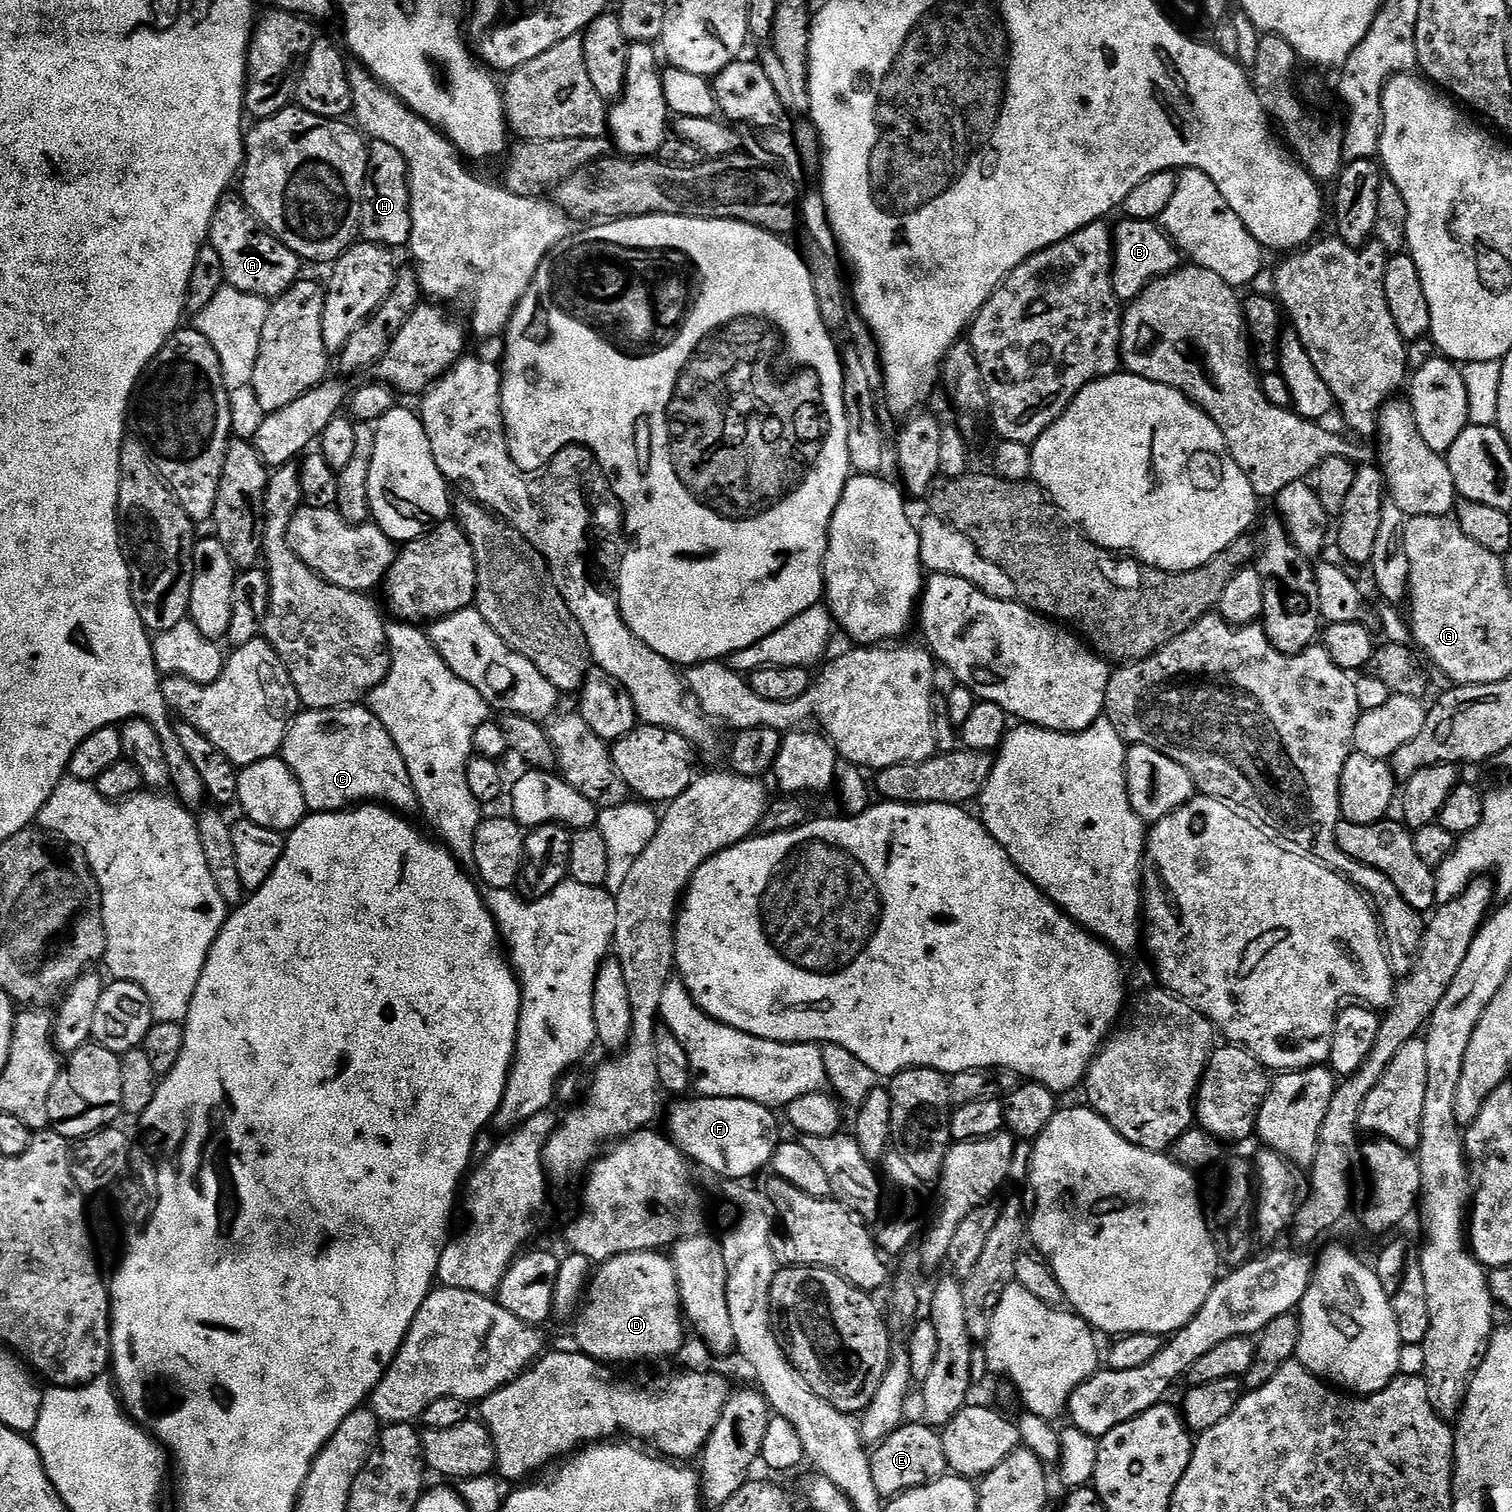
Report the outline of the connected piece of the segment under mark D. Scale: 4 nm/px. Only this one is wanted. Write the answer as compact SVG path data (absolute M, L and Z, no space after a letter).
M660 1250L635 1252L603 1261L597 1268L574 1320L580 1351L597 1362L609 1360L612 1364L664 1360L674 1355L684 1344L685 1325L671 1259Z

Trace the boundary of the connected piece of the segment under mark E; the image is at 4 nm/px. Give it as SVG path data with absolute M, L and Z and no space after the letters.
M923 1422L908 1423L901 1423L899 1428L894 1429L886 1439L875 1445L868 1457L870 1478L874 1482L874 1490L878 1490L881 1498L900 1496L912 1488L920 1488L929 1480L938 1480L945 1475L941 1433Z

